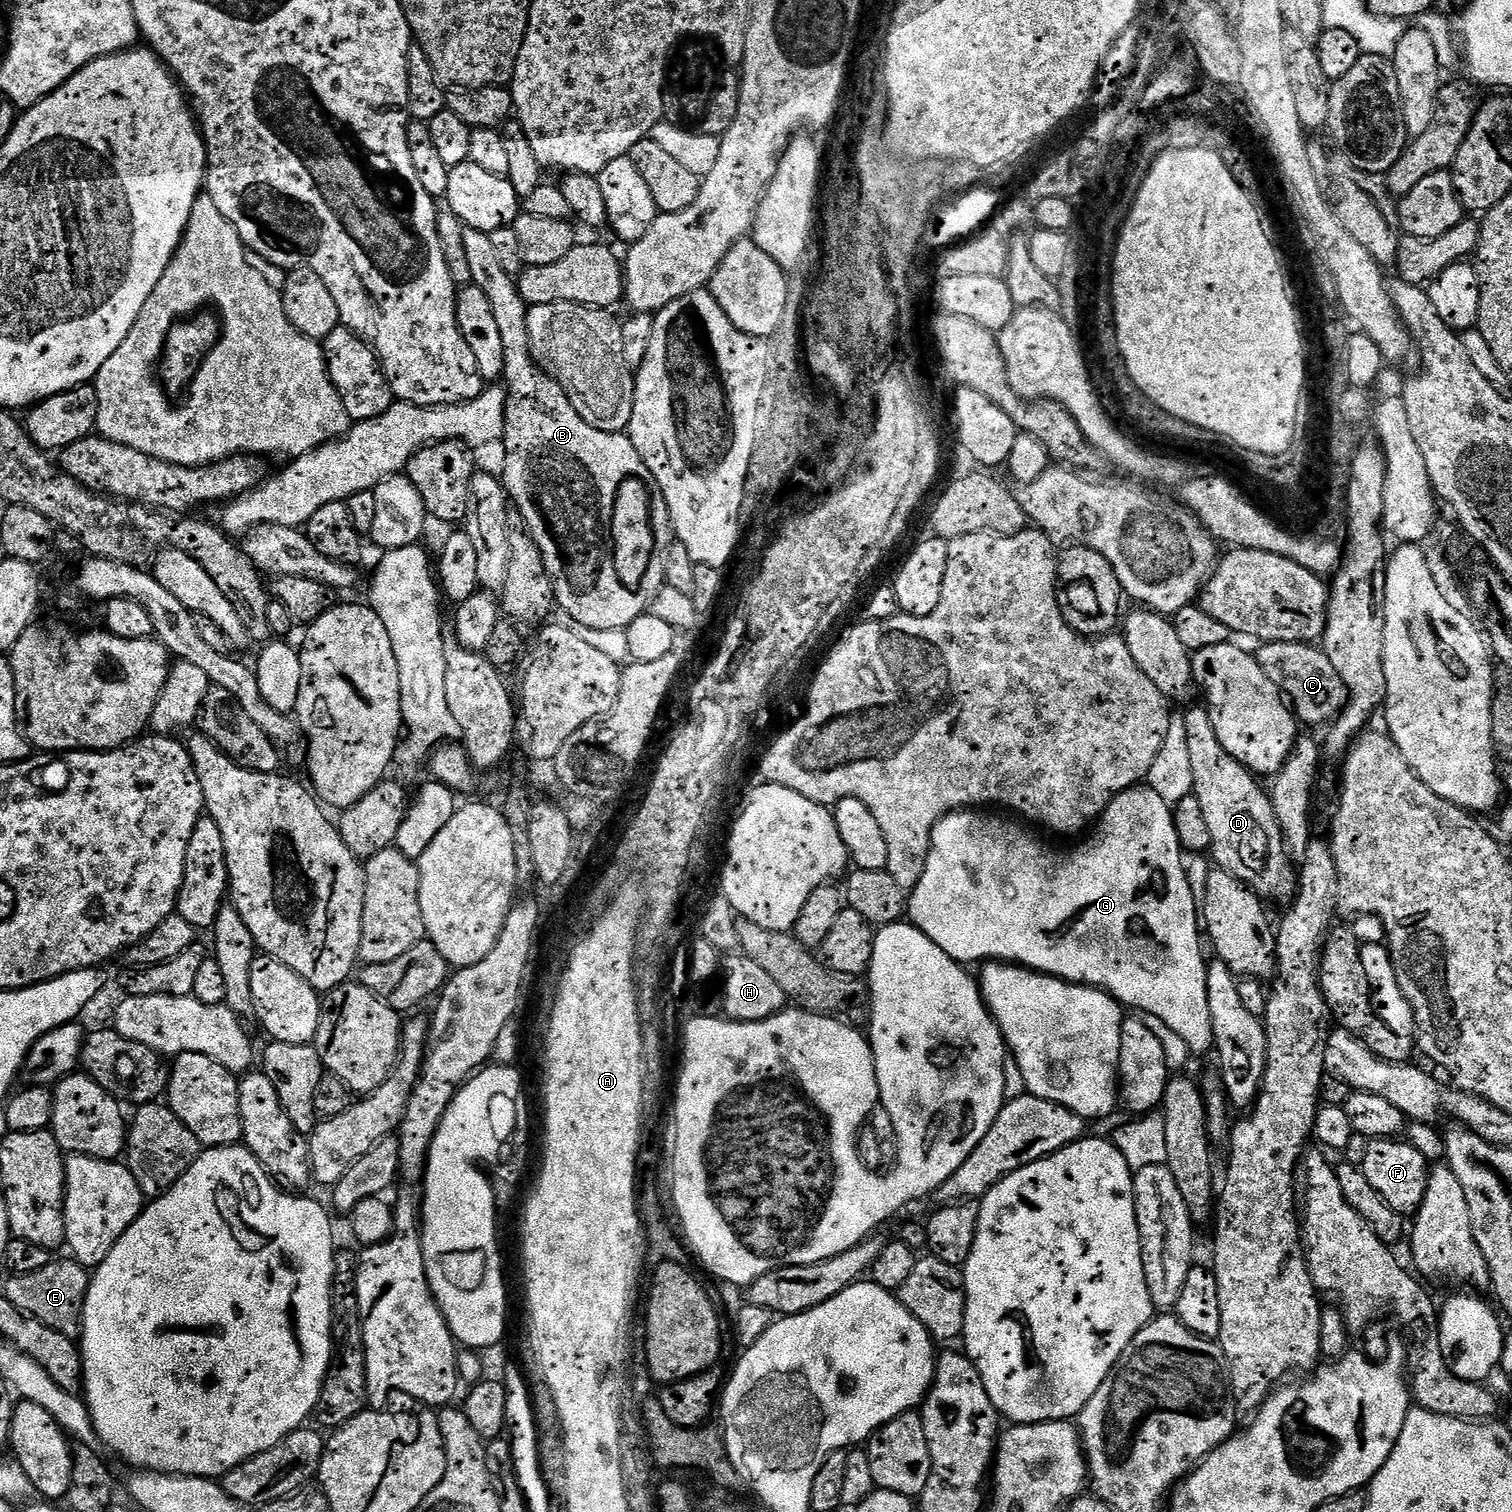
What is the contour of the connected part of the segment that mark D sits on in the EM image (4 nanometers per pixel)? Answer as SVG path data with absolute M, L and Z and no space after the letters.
M1207 707L1191 708L1183 713L1183 718L1190 749L1190 766L1194 769L1192 795L1198 798L1202 811L1206 813L1212 843L1210 856L1215 867L1236 876L1261 898L1291 901L1298 888L1298 872L1291 864L1293 861L1284 843L1271 795L1265 789L1263 792L1261 781L1243 768L1224 749L1222 742L1218 742Z

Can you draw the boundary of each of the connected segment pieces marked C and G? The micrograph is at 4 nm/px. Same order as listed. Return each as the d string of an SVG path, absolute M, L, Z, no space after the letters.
M1274 642L1273 644L1261 643L1260 649L1255 649L1254 655L1258 666L1266 670L1266 678L1274 682L1280 695L1285 697L1299 723L1324 724L1339 716L1344 704L1348 701L1348 691L1326 658L1323 647L1311 644L1295 644L1294 642Z
M1137 786L1126 790L1122 794L1118 794L1110 802L1110 806L1100 815L1100 819L1096 821L1091 829L1089 838L1085 844L1080 844L1077 848L1072 848L1069 852L1059 852L1056 848L1051 848L1048 844L1043 844L1036 836L1031 836L1023 823L1017 822L1015 819L1003 820L1000 816L983 816L985 813L980 810L961 810L952 812L949 816L943 816L942 819L934 826L932 831L932 848L928 851L928 861L926 862L926 870L922 874L922 878L918 882L918 886L911 889L910 895L906 900L906 912L910 917L911 923L922 930L922 934L926 934L926 938L930 938L934 943L942 948L950 956L964 966L970 965L971 960L980 960L979 962L1011 962L1020 965L1021 968L1030 968L1033 972L1044 972L1047 976L1057 976L1059 980L1068 980L1072 984L1085 984L1088 988L1103 988L1108 995L1112 996L1125 1009L1137 1008L1137 1013L1153 1016L1154 1018L1162 1018L1162 1022L1166 1022L1166 1026L1170 1026L1170 1030L1174 1030L1174 1034L1178 1034L1181 1038L1186 1038L1186 1046L1192 1051L1193 1057L1199 1058L1207 1052L1213 1051L1216 1039L1214 1038L1214 1030L1210 1022L1210 1002L1206 998L1206 974L1208 973L1208 964L1204 960L1204 952L1200 949L1200 936L1202 940L1202 916L1198 911L1198 901L1194 898L1192 887L1188 881L1188 870L1186 867L1186 856L1180 846L1180 839L1176 833L1174 826L1174 818L1172 817L1172 808L1162 798L1162 794L1158 794L1150 786Z

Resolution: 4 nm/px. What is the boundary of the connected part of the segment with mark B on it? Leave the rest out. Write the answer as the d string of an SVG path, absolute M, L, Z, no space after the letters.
M465 228L462 234L462 243L466 245L466 262L470 266L472 284L480 288L482 294L486 294L486 298L490 298L490 307L494 310L494 318L498 321L498 331L502 334L502 350L504 351L504 374L502 380L506 385L506 395L504 397L504 438L502 441L502 447L504 447L502 483L507 491L508 499L514 505L515 511L516 508L520 511L521 516L524 518L524 521L522 521L523 527L534 538L534 542L538 542L538 550L542 550L542 558L546 562L546 570L550 574L552 585L556 591L556 603L559 611L562 610L561 613L564 616L574 618L574 622L582 622L582 626L590 626L590 630L618 630L619 628L627 630L635 619L651 609L652 597L662 587L662 580L659 575L658 577L650 577L651 575L649 575L647 578L644 576L629 578L626 575L626 569L617 565L615 562L615 550L617 549L616 528L613 527L614 518L611 514L615 508L614 497L620 496L621 481L630 480L633 477L649 481L651 476L648 472L648 467L642 462L638 450L634 450L634 442L628 435L624 432L594 430L594 426L590 426L590 422L586 422L586 418L582 418L582 414L578 414L578 410L574 410L566 390L562 390L560 383L554 377L548 375L547 372L542 371L540 365L536 363L530 350L530 334L528 333L529 305L524 303L513 273L502 270L502 262L498 262L498 250L494 250L494 242L491 235L482 230Z

